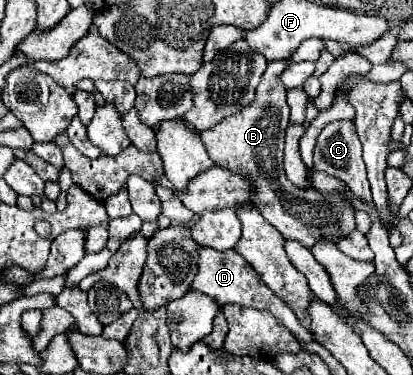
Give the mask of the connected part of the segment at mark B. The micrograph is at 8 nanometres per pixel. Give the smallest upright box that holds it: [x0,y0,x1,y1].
[201,60,355,248]

